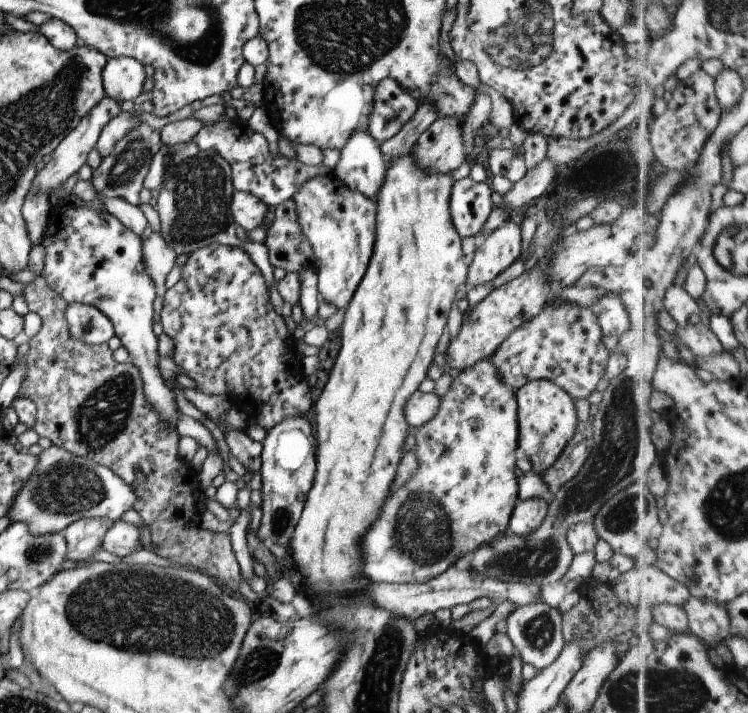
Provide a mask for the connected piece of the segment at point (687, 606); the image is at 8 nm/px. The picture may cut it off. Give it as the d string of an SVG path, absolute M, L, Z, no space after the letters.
M691 596L685 604L683 604L685 612L689 619L690 633L697 635L709 647L717 646L717 644L725 643L731 635L731 619L726 605L721 605L711 600L701 600L697 596Z

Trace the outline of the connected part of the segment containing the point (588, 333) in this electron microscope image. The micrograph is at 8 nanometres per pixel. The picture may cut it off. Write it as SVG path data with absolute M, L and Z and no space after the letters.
M551 300L539 310L537 316L525 320L523 324L514 328L488 359L495 366L499 380L507 384L511 390L516 391L532 380L549 380L555 386L559 386L563 392L567 392L569 398L575 403L579 399L585 400L593 392L599 378L603 376L609 355L609 351L602 344L603 336L597 324L597 318L593 316L589 307L567 302L554 304Z

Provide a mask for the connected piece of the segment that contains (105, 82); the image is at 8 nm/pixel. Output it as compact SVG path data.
M108 58L100 75L104 96L115 102L133 100L143 90L145 68L133 58Z

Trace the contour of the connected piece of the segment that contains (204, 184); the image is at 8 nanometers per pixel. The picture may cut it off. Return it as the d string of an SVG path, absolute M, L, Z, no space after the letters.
M181 143L169 145L163 162L165 179L157 188L155 212L160 223L159 236L165 244L175 252L175 256L189 254L208 244L241 248L260 270L266 289L269 290L269 286L275 282L267 248L263 243L243 242L235 236L236 224L229 210L232 182L225 160L216 150L199 151L193 143Z

